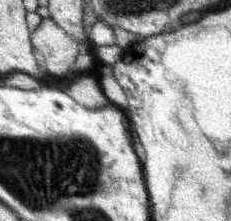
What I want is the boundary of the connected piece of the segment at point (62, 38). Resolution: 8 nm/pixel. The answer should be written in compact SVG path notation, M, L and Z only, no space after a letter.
M50 17L40 22L38 29L34 31L33 42L34 47L44 56L46 71L50 71L52 75L66 75L80 53L77 39L66 33Z

